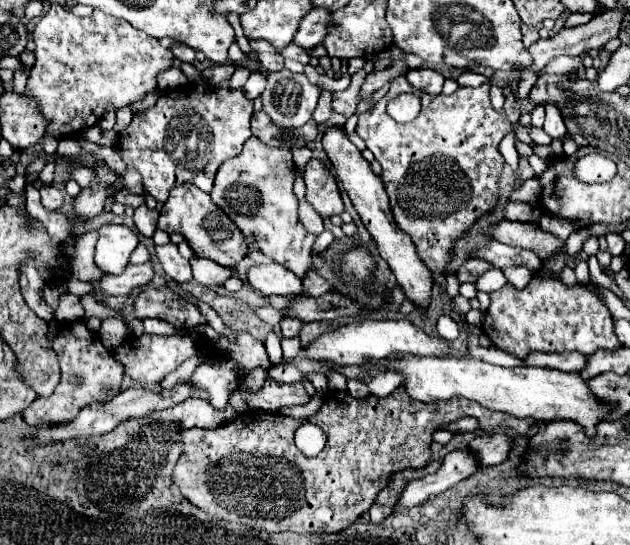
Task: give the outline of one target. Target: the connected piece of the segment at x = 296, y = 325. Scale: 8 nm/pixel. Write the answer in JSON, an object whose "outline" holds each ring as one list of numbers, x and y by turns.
{"outline":[[285,318,285,320,281,322,281,334,283,334,283,338,293,338,293,336,297,336,299,328,301,328,301,322,299,322,297,318]]}

